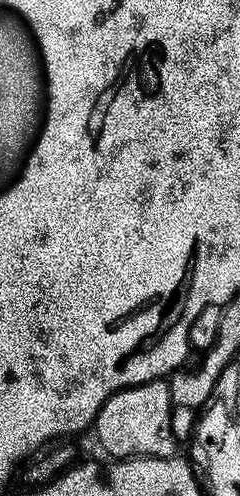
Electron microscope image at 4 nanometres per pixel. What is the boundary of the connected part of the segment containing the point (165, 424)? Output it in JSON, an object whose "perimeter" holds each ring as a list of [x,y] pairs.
{"perimeter":[[[162,378],[121,389],[112,395],[100,408],[93,431],[110,459],[172,459],[178,453],[179,444],[170,432],[170,416],[169,383]]]}

